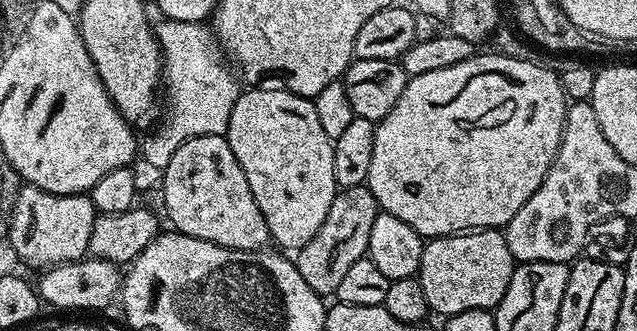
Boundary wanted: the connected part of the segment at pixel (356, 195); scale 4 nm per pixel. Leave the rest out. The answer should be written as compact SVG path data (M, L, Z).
M368 185L338 189L335 200L331 200L331 208L327 211L327 220L323 220L319 232L315 232L315 236L311 236L311 240L307 240L307 244L303 244L303 248L295 254L299 276L303 276L307 284L311 284L314 292L322 296L336 295L351 264L366 257L371 240L371 227L375 224L378 213L377 201Z

